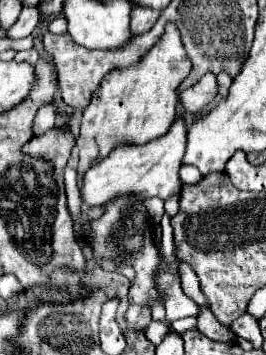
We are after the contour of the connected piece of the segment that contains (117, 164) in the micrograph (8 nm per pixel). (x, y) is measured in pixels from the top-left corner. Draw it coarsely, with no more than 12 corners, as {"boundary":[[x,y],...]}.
{"boundary":[[187,123],[117,145],[83,175],[89,207],[179,189]]}

